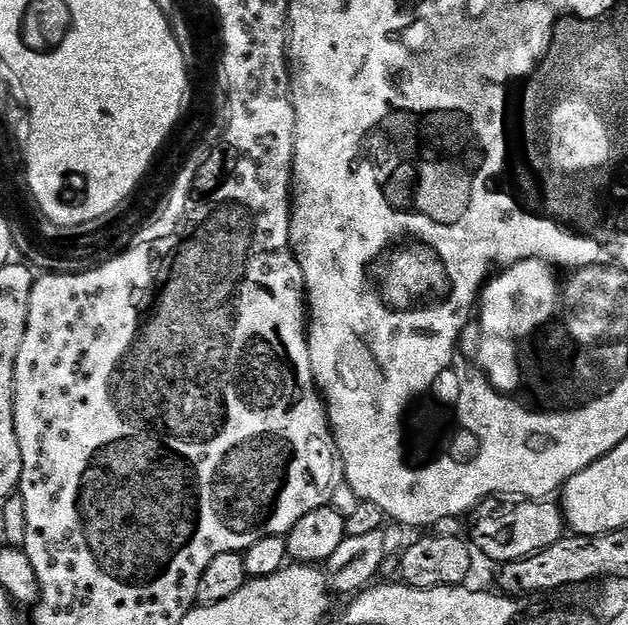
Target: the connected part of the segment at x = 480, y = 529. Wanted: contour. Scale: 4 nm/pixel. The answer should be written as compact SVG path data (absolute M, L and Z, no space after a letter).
M524 500L500 514L492 512L488 504L479 505L470 535L473 547L495 564L521 560L547 549L563 538L566 532L563 511L557 503L552 503L550 500Z

